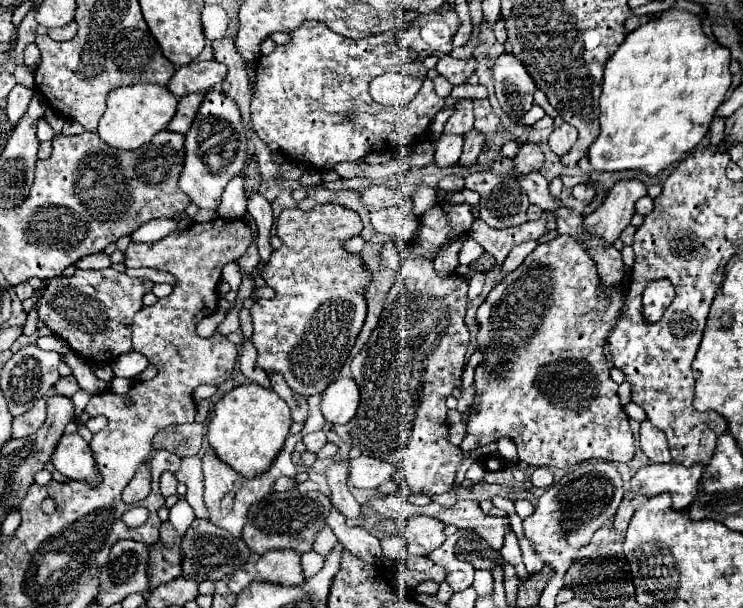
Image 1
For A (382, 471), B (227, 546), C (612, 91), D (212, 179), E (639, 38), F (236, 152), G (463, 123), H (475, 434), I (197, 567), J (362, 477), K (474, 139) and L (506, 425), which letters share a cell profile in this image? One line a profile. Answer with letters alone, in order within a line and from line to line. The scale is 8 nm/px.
A J
B I
C E
D F
G
H L
K

